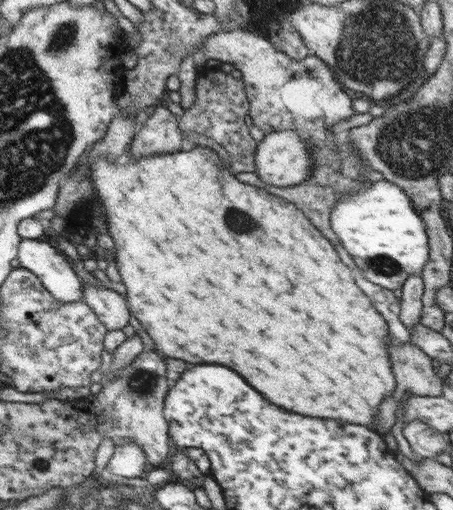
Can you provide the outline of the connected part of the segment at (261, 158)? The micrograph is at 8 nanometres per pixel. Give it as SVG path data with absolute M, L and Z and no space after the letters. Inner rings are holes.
M273 131L257 143L255 165L259 179L275 187L292 187L303 184L313 174L313 159L309 155L309 145L305 137L297 131Z

